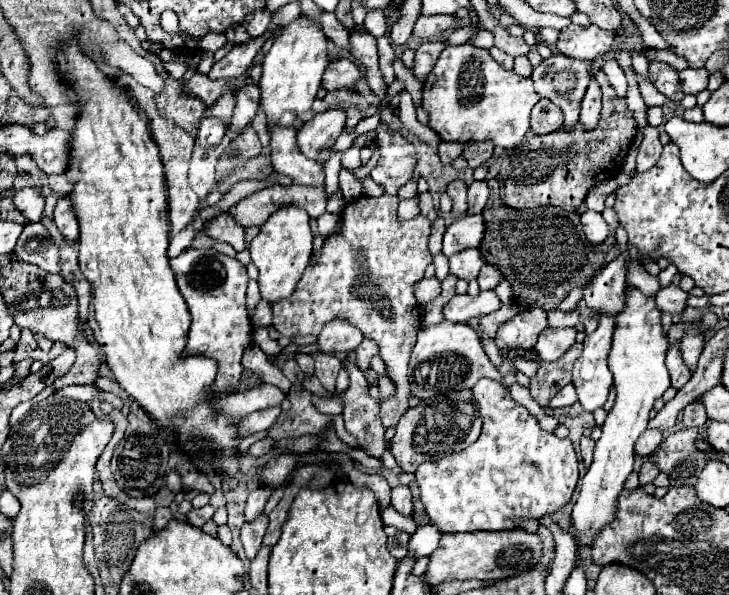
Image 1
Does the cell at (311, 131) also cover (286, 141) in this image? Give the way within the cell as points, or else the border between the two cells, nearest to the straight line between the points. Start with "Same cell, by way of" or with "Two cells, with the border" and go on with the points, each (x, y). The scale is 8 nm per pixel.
Two cells, with the border (299, 128), (297, 135), (297, 143), (300, 152), (302, 152), (302, 154), (304, 156), (307, 156), (310, 160), (319, 161)

